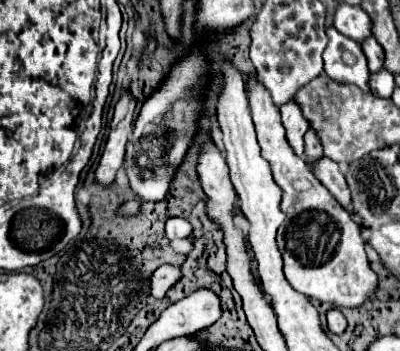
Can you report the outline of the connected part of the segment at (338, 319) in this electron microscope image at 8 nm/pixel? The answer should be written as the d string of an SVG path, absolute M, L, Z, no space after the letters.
M330 309L328 311L328 329L332 333L342 333L346 329L346 317L342 315L340 309Z

